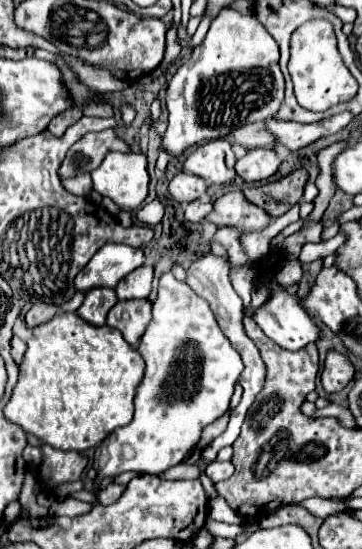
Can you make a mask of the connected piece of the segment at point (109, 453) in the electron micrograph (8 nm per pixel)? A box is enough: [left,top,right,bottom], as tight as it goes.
[95,271,243,477]

